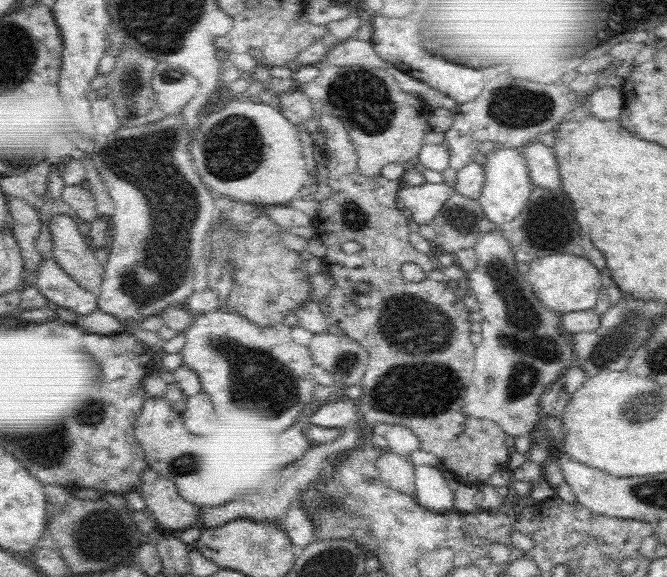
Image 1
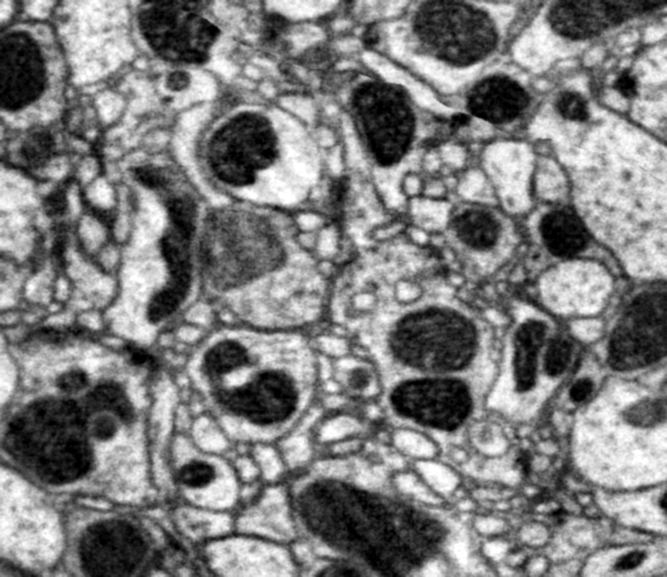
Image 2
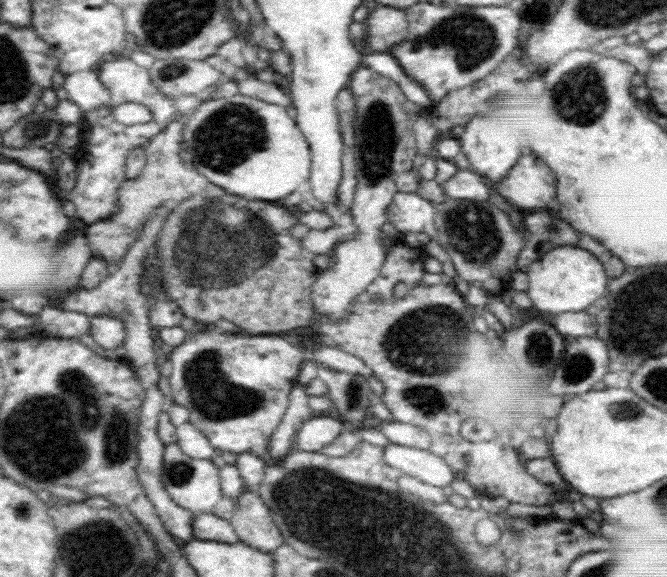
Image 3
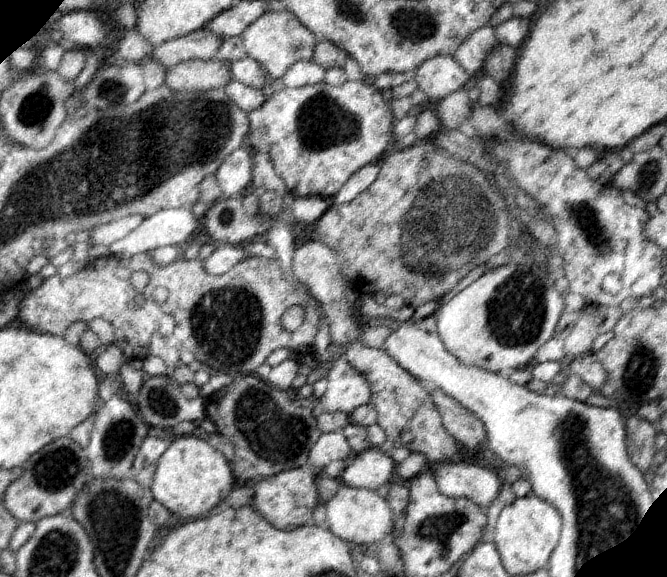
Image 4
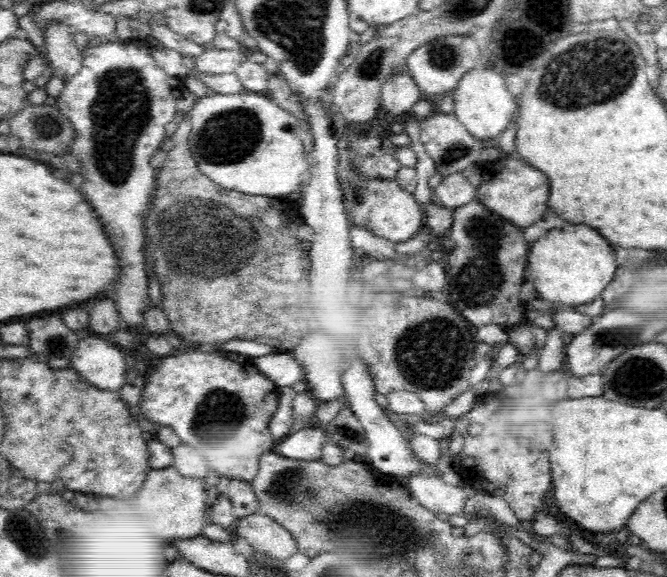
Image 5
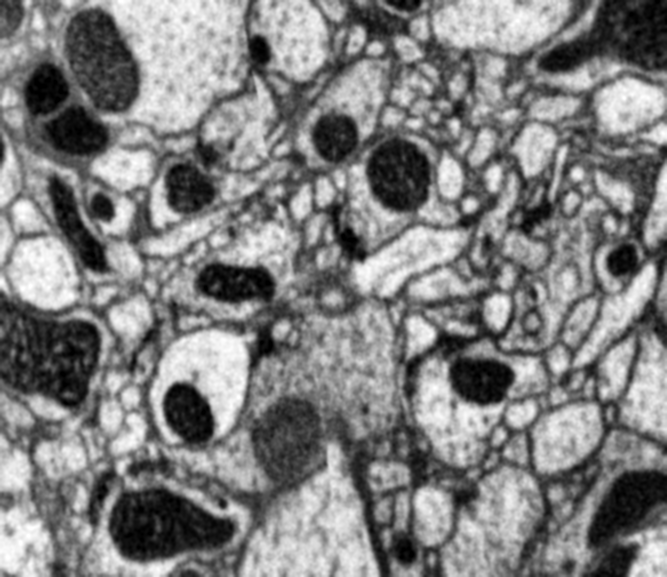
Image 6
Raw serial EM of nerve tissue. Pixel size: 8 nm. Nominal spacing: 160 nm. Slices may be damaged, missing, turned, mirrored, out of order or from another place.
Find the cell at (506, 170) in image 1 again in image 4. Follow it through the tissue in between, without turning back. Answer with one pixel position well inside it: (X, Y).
(355, 516)

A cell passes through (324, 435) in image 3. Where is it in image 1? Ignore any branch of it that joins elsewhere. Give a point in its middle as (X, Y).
(344, 414)

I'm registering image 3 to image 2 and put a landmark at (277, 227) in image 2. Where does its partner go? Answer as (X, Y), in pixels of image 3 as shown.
(265, 222)

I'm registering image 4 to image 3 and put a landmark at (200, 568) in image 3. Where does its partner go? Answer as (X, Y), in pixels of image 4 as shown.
(209, 5)

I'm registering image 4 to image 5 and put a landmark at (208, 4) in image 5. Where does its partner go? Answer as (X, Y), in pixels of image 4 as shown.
(631, 379)

